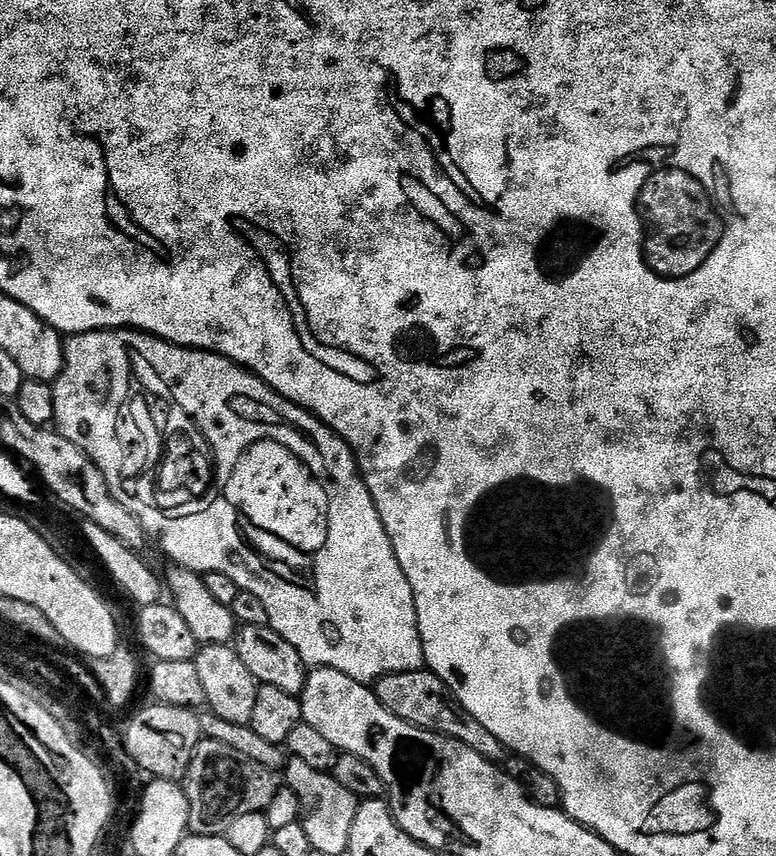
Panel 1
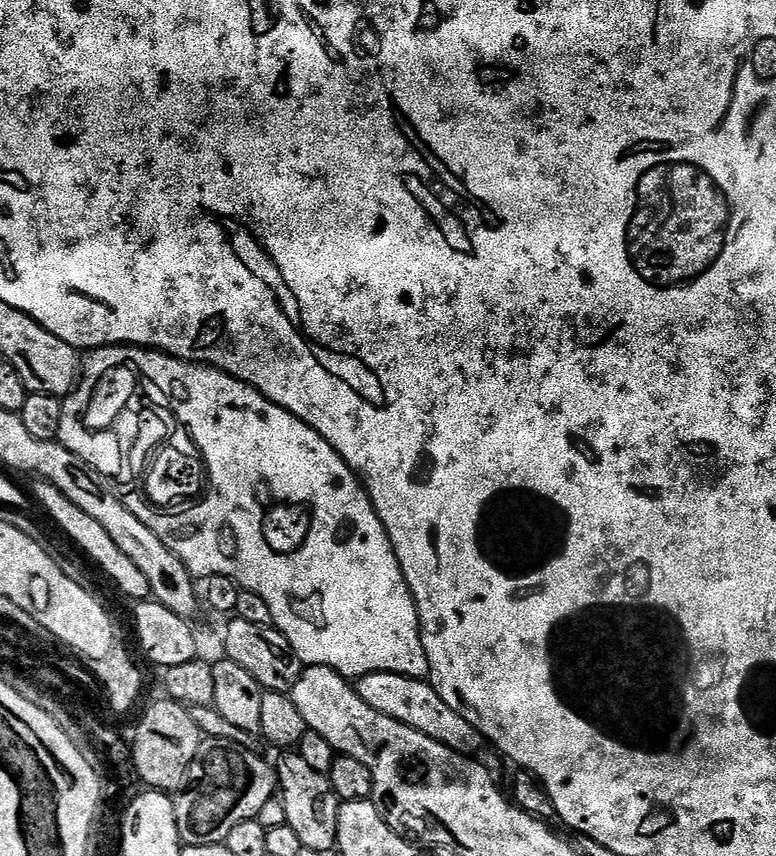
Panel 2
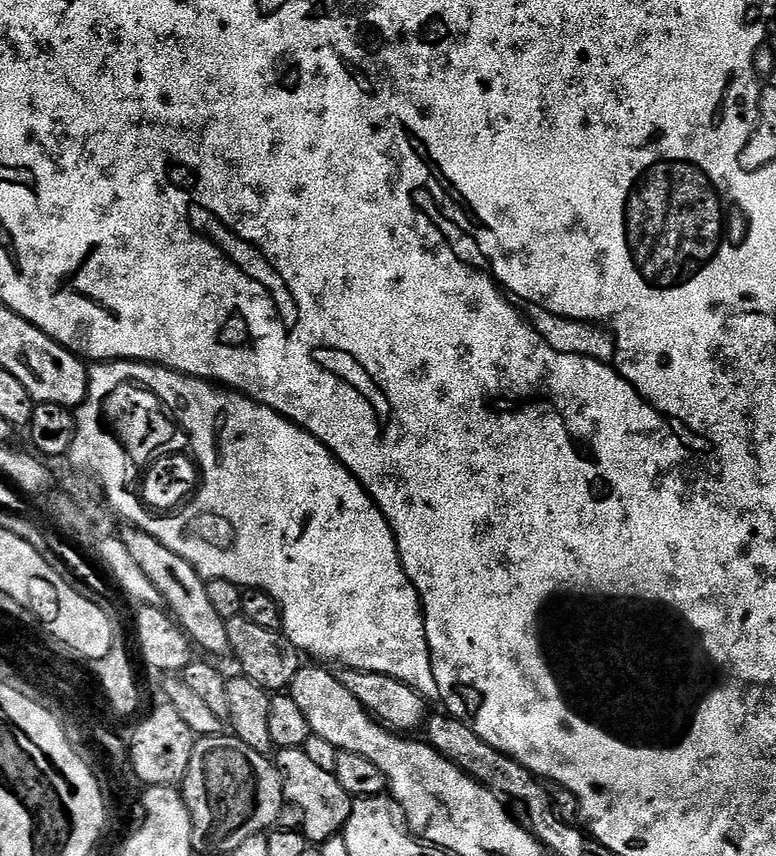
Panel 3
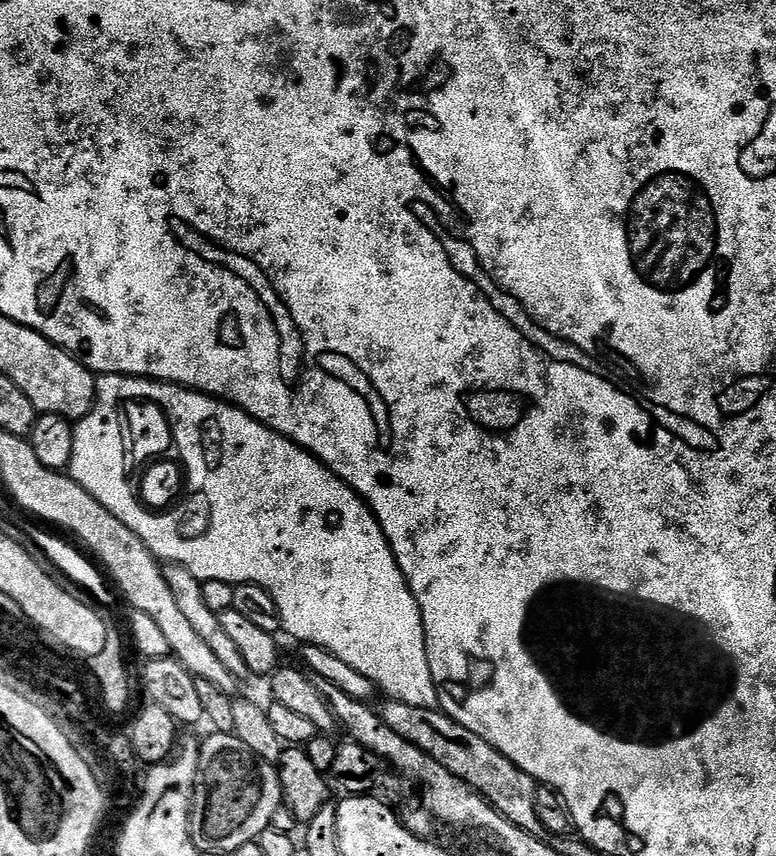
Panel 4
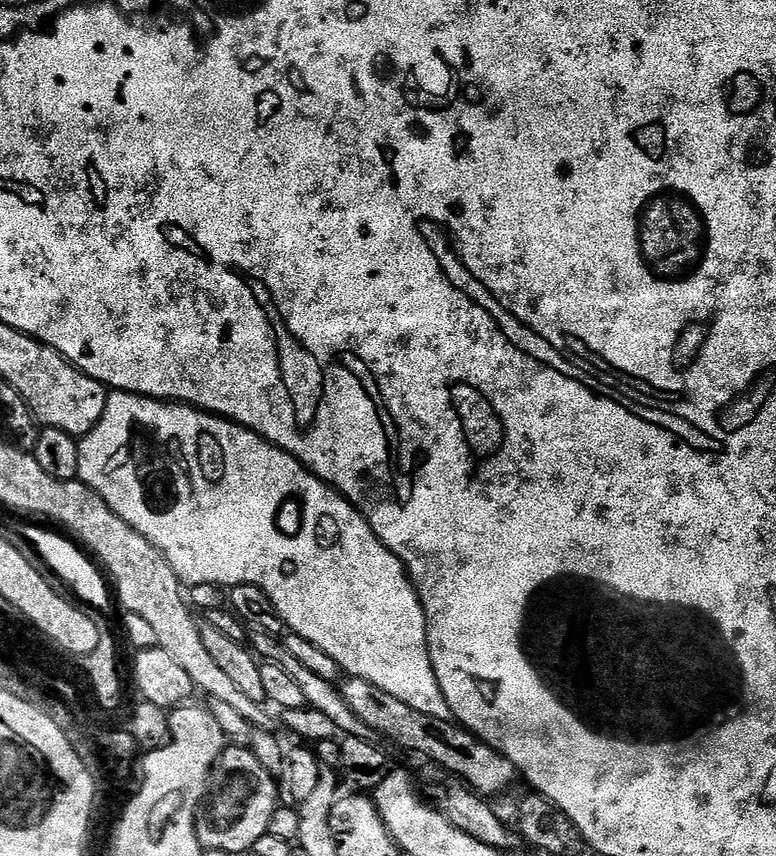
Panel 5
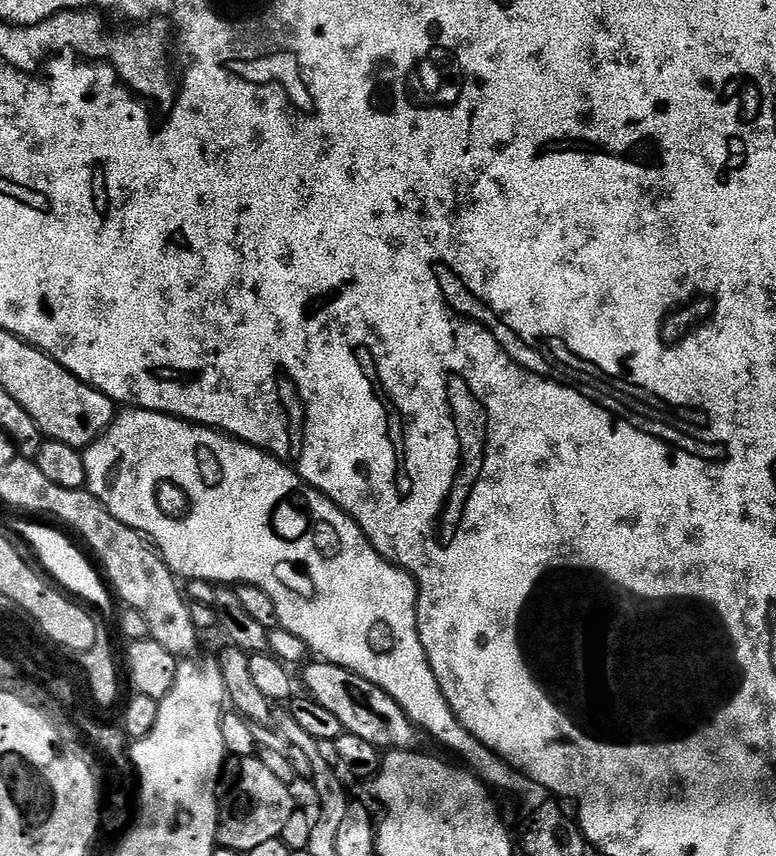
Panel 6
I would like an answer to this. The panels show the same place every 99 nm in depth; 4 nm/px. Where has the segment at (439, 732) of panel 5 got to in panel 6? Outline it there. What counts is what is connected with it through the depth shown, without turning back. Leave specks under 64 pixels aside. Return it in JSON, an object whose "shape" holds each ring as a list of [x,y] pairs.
{"shape":[[[317,659],[316,664],[308,662],[303,665],[304,688],[307,695],[318,706],[330,710],[330,714],[338,717],[342,722],[345,732],[370,742],[374,747],[381,750],[416,750],[421,747],[421,729],[413,724],[412,719],[370,678],[362,678],[362,674],[354,674],[354,670],[346,670],[337,664],[330,664],[327,660]]]}

